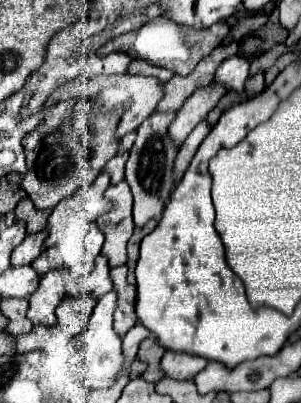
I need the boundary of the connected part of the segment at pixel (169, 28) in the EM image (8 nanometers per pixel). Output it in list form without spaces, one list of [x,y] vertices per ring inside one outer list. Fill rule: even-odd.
[[[156,17],[156,19],[148,21],[142,29],[138,29],[134,33],[120,35],[120,37],[104,43],[98,49],[98,55],[108,55],[112,51],[128,51],[136,59],[144,59],[152,65],[174,69],[180,75],[188,75],[198,65],[200,59],[210,55],[212,49],[216,49],[224,41],[226,35],[228,35],[228,25],[224,21],[212,25],[210,29],[192,29],[186,25],[176,25],[168,17]],[[132,37],[134,37],[134,49],[132,49]]]

